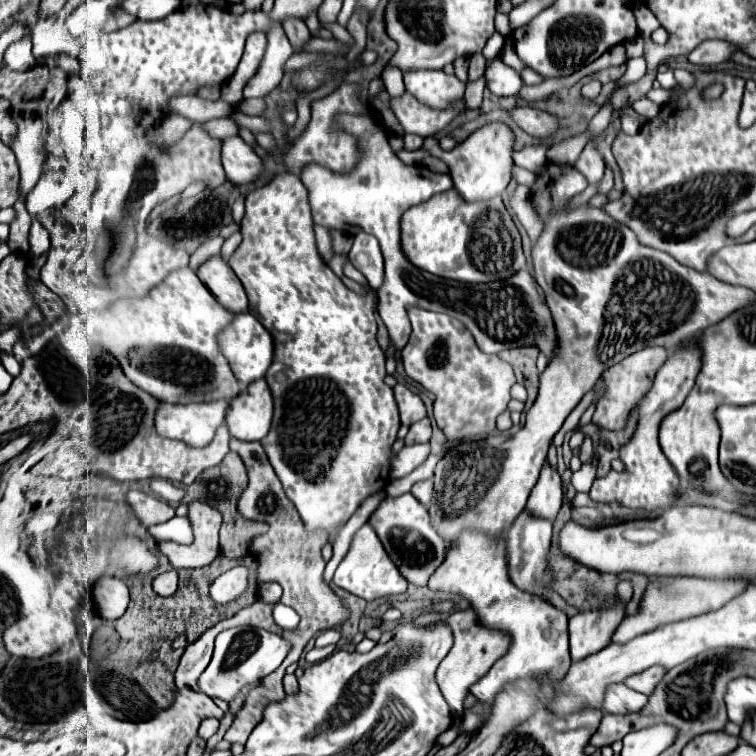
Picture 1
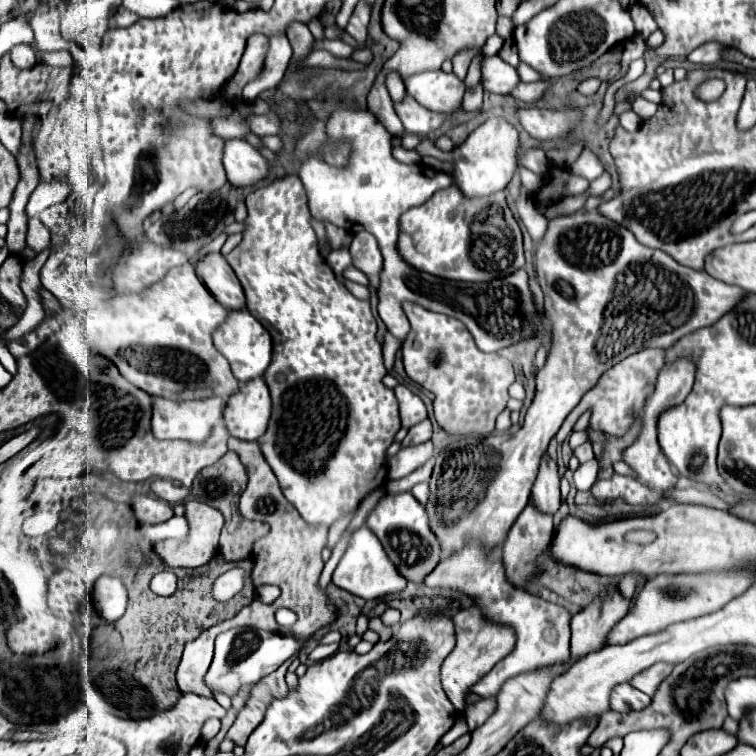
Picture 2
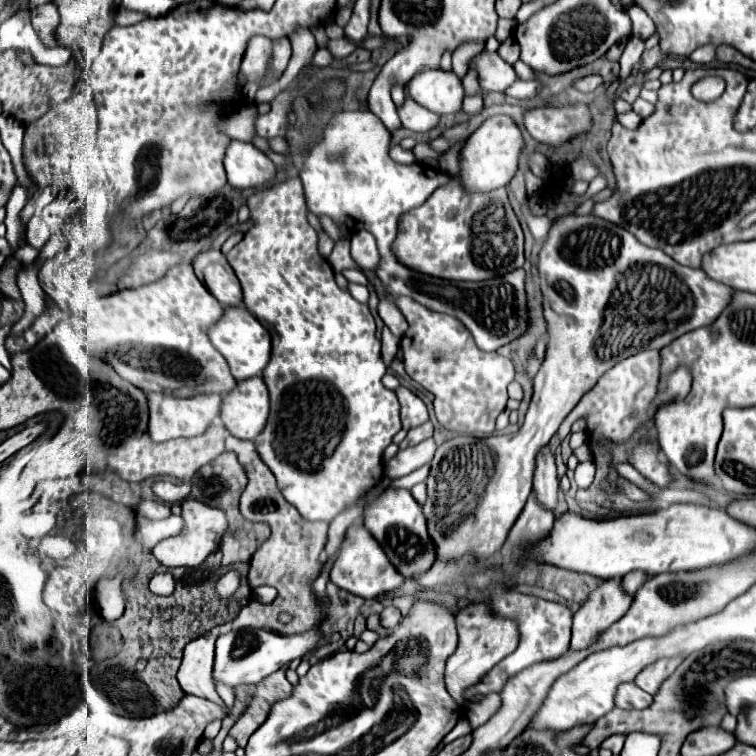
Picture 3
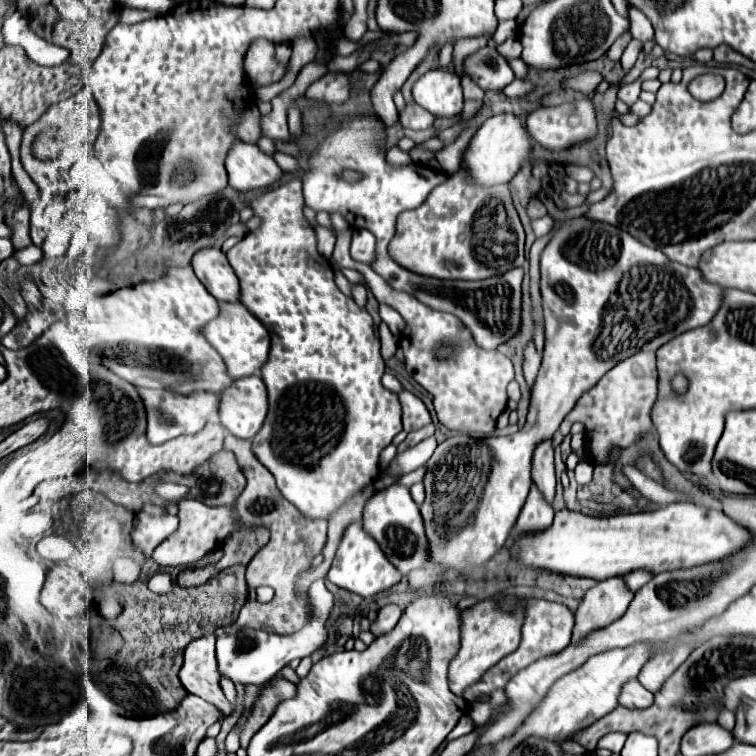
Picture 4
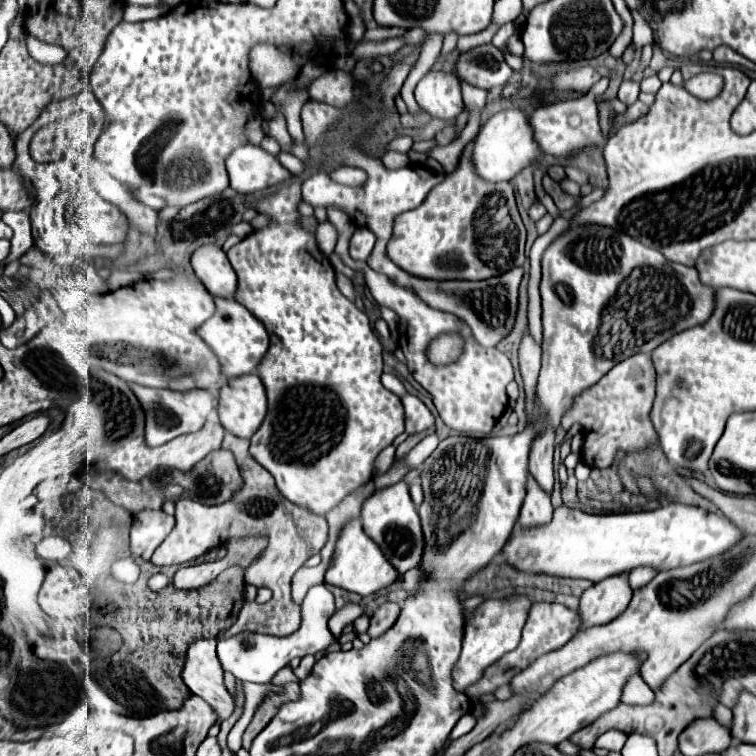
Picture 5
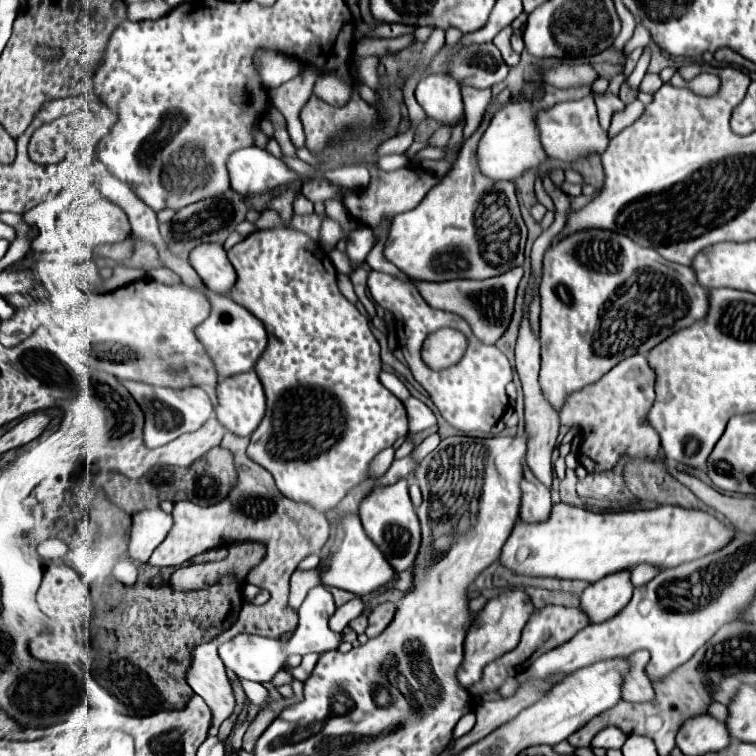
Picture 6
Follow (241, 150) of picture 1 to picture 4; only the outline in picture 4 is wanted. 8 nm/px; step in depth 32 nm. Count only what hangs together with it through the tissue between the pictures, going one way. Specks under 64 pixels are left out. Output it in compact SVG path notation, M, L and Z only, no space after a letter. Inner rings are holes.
M236 142L226 156L226 172L228 184L238 190L256 190L274 184L282 170L272 160L272 156L264 154L256 144Z

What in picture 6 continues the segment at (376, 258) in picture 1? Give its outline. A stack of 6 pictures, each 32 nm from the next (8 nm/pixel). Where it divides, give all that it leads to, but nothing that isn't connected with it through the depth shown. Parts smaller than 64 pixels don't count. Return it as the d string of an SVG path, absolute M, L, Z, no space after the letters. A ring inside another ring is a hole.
M358 228L348 236L348 256L352 262L364 262L374 246L374 234L370 228Z

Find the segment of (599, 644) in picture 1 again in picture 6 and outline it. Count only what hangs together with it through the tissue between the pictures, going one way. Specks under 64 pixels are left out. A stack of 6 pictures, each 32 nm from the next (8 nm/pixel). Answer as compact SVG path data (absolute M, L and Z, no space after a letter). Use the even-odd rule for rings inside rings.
M616 572L590 584L580 596L580 608L588 616L590 624L600 624L614 618L626 608L632 598L630 572Z

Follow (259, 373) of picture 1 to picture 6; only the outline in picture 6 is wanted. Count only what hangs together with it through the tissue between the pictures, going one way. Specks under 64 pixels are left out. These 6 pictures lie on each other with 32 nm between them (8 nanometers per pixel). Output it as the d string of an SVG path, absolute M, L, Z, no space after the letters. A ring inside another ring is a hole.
M162 254L162 260L168 268L172 268L186 284L192 284L194 288L202 288L204 294L210 298L212 302L212 314L208 320L204 320L200 324L200 328L196 328L196 336L200 338L200 342L206 346L208 354L212 356L214 364L216 364L216 370L220 376L228 378L228 376L236 376L236 374L244 374L244 372L250 372L254 370L258 358L262 356L262 352L266 350L266 344L268 344L268 336L266 336L266 330L264 330L264 324L254 316L250 314L244 306L236 304L232 298L228 296L220 296L216 292L208 292L208 288L202 284L202 280L198 278L198 274L192 270L192 266L184 260L174 260L166 254Z

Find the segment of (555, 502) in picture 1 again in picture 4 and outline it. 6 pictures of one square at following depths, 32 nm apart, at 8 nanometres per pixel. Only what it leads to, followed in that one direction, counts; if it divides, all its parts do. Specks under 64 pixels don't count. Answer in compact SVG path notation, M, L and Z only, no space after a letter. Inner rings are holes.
M550 440L542 442L532 460L532 480L544 500L552 506L554 496L556 496L556 472L554 472L554 450Z

